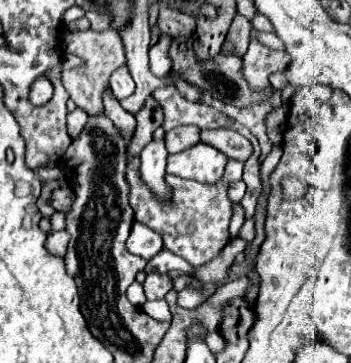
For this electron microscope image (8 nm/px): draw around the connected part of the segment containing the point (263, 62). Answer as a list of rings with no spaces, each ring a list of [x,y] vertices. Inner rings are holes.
[[[258,39],[250,41],[250,47],[242,59],[244,59],[244,77],[252,83],[252,87],[268,85],[268,77],[272,73],[284,71],[290,63],[286,51],[272,51]]]

